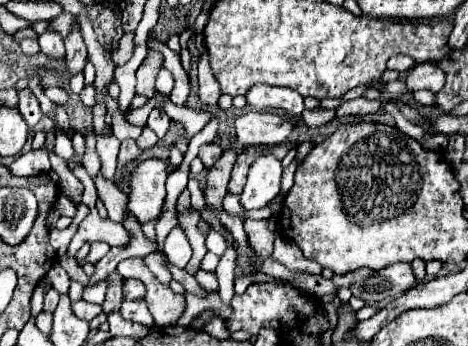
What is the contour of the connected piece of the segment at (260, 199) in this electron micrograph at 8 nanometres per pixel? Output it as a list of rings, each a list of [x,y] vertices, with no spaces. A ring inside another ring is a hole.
[[[273,154],[259,156],[249,168],[249,178],[241,194],[241,204],[247,210],[265,208],[267,204],[271,204],[271,200],[281,190],[281,174],[283,166]]]

